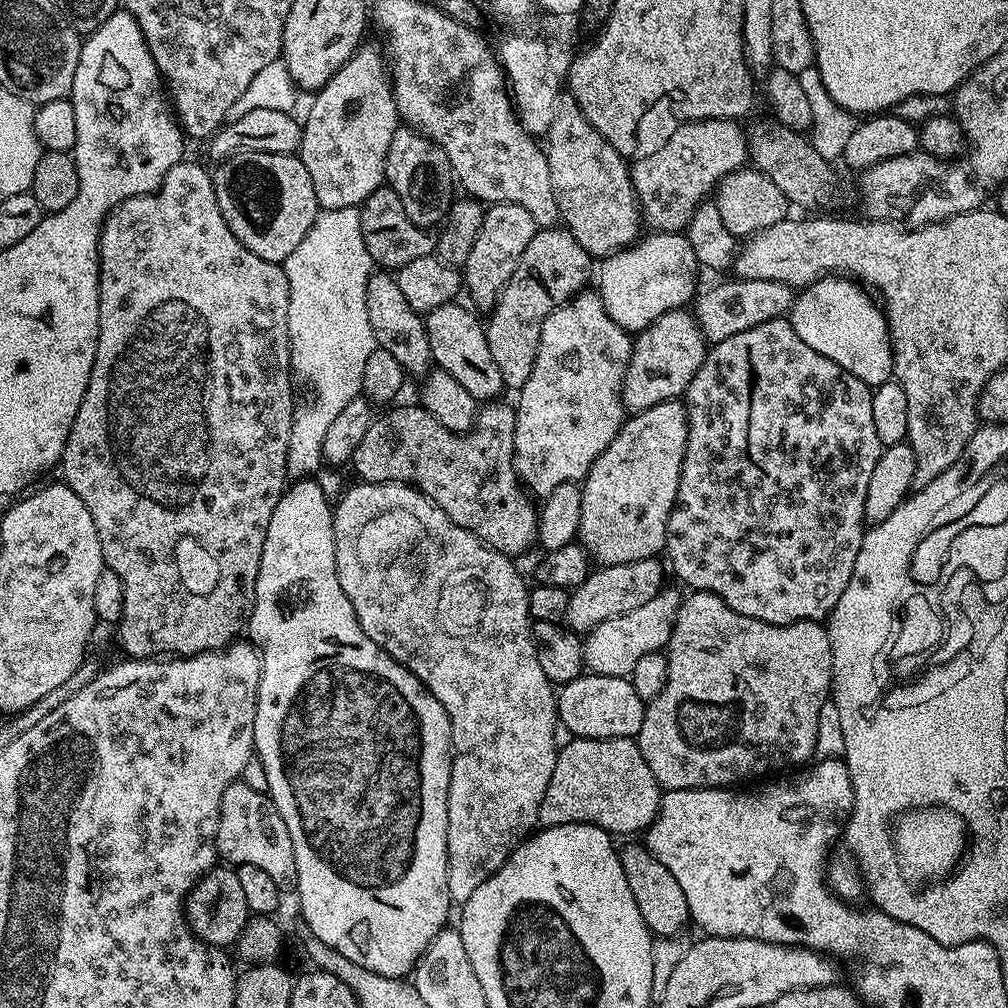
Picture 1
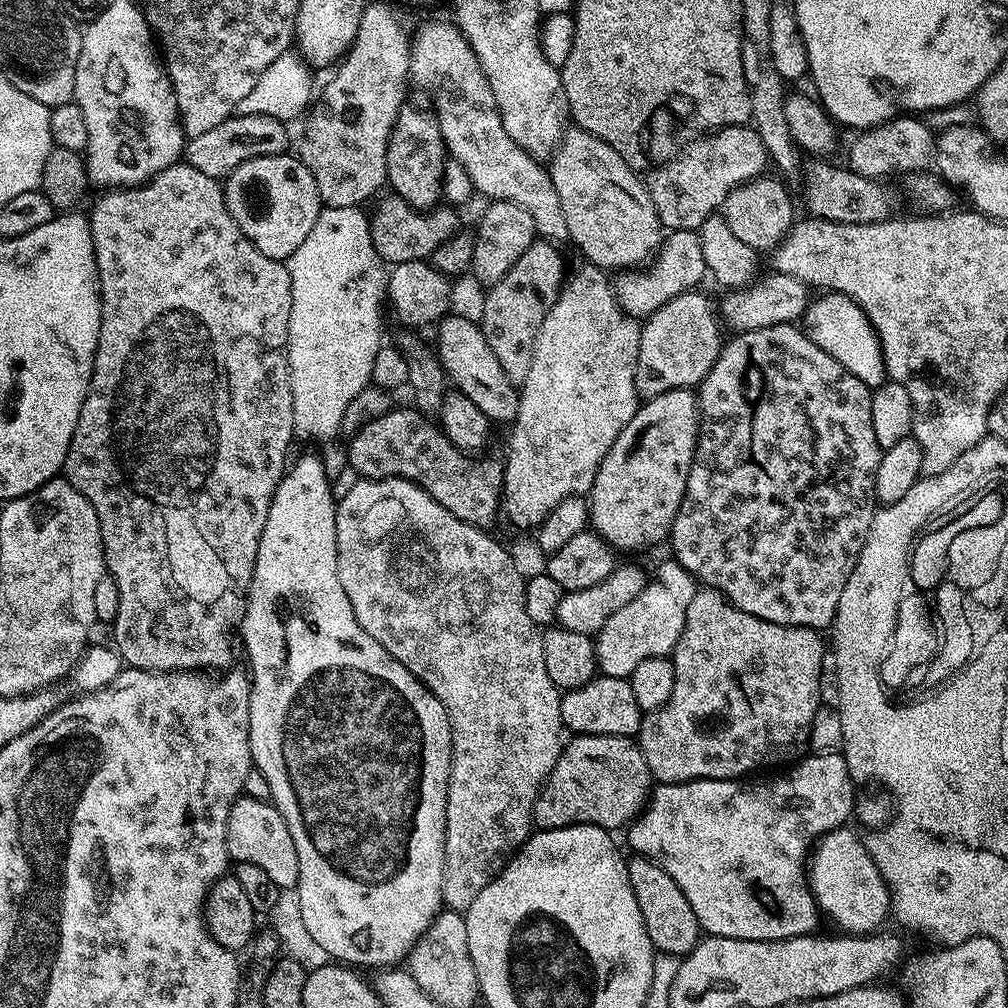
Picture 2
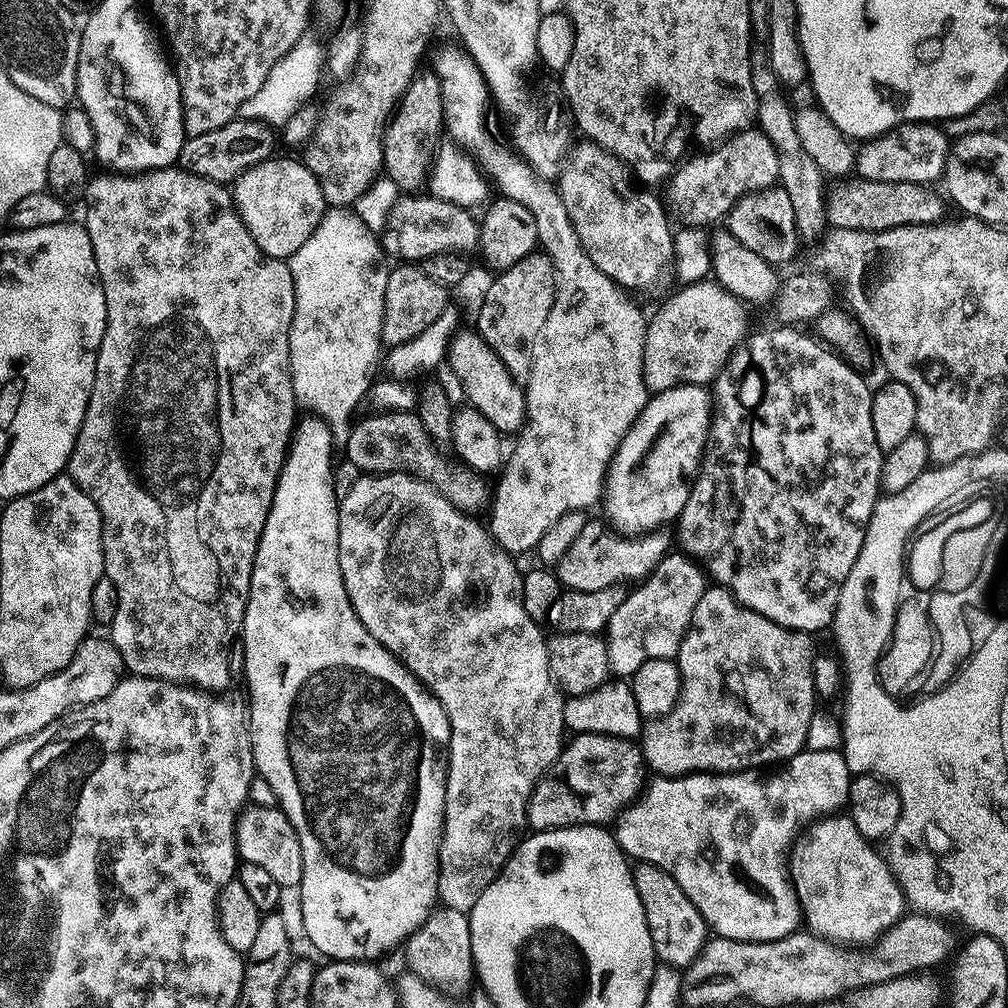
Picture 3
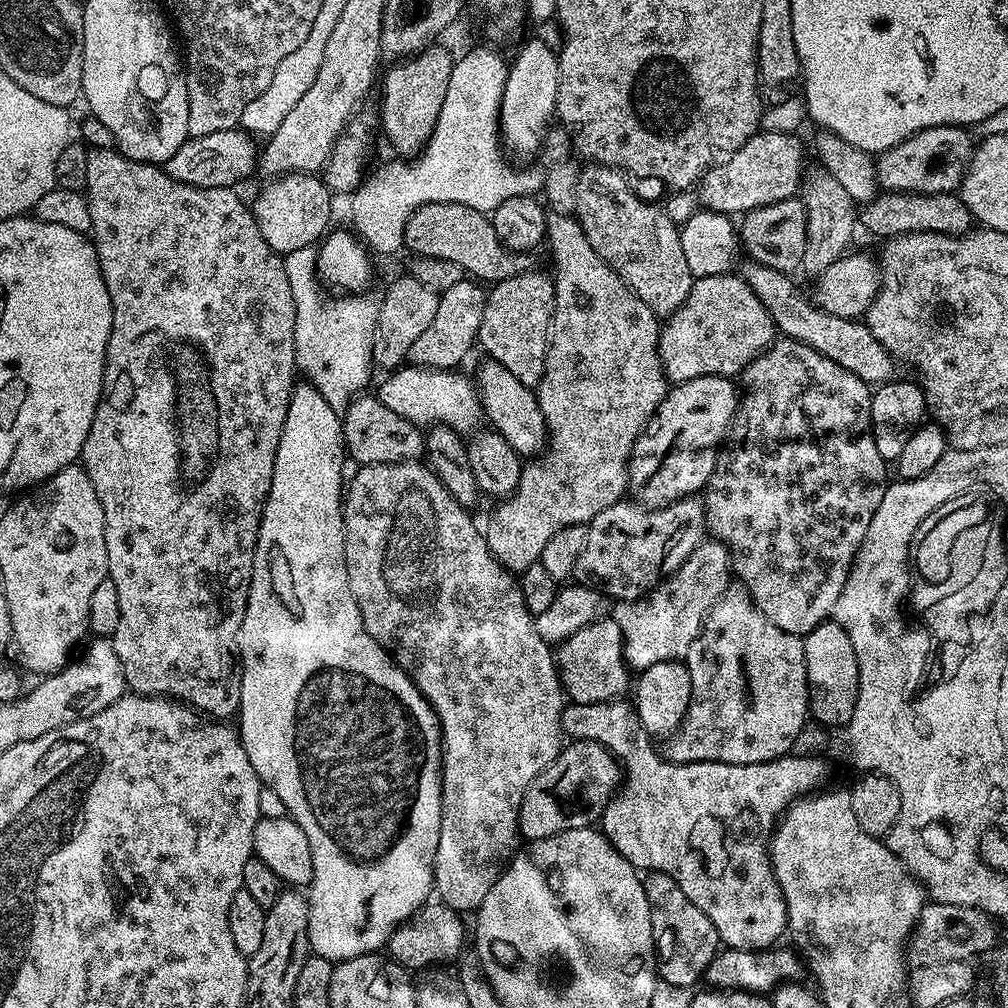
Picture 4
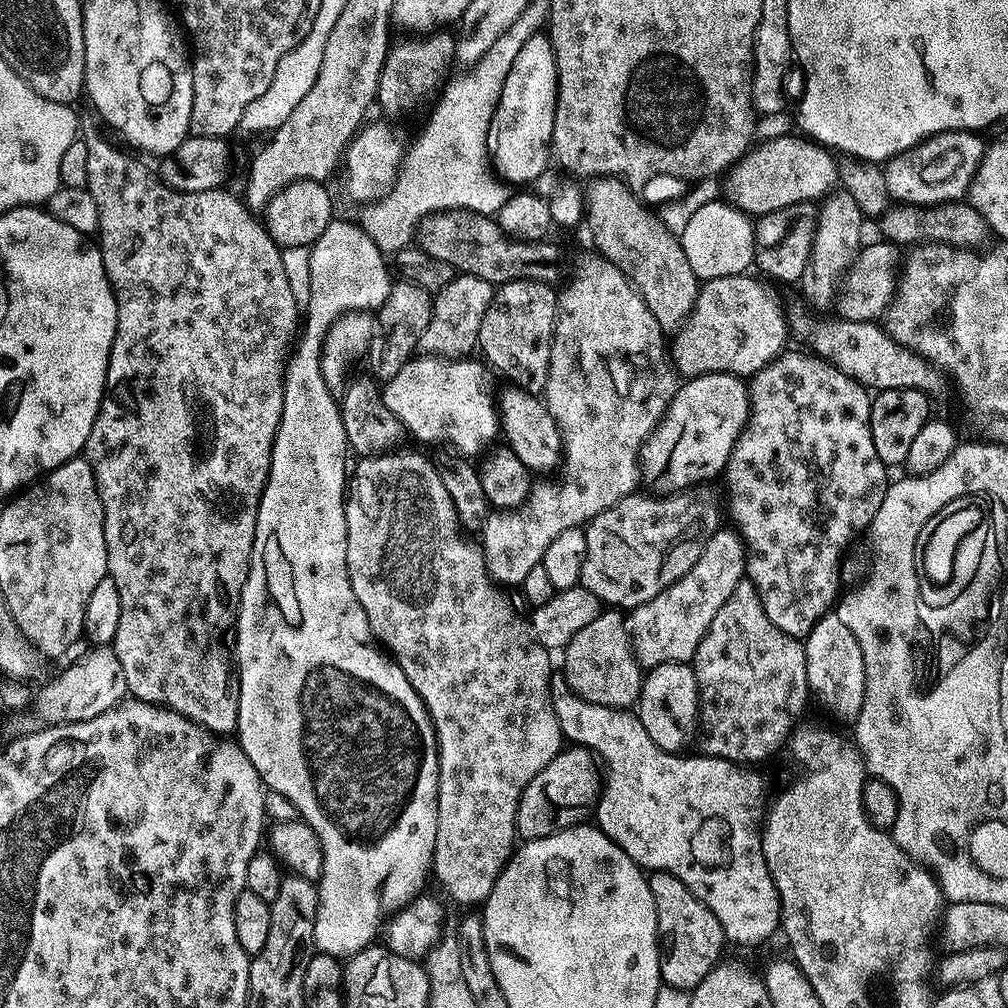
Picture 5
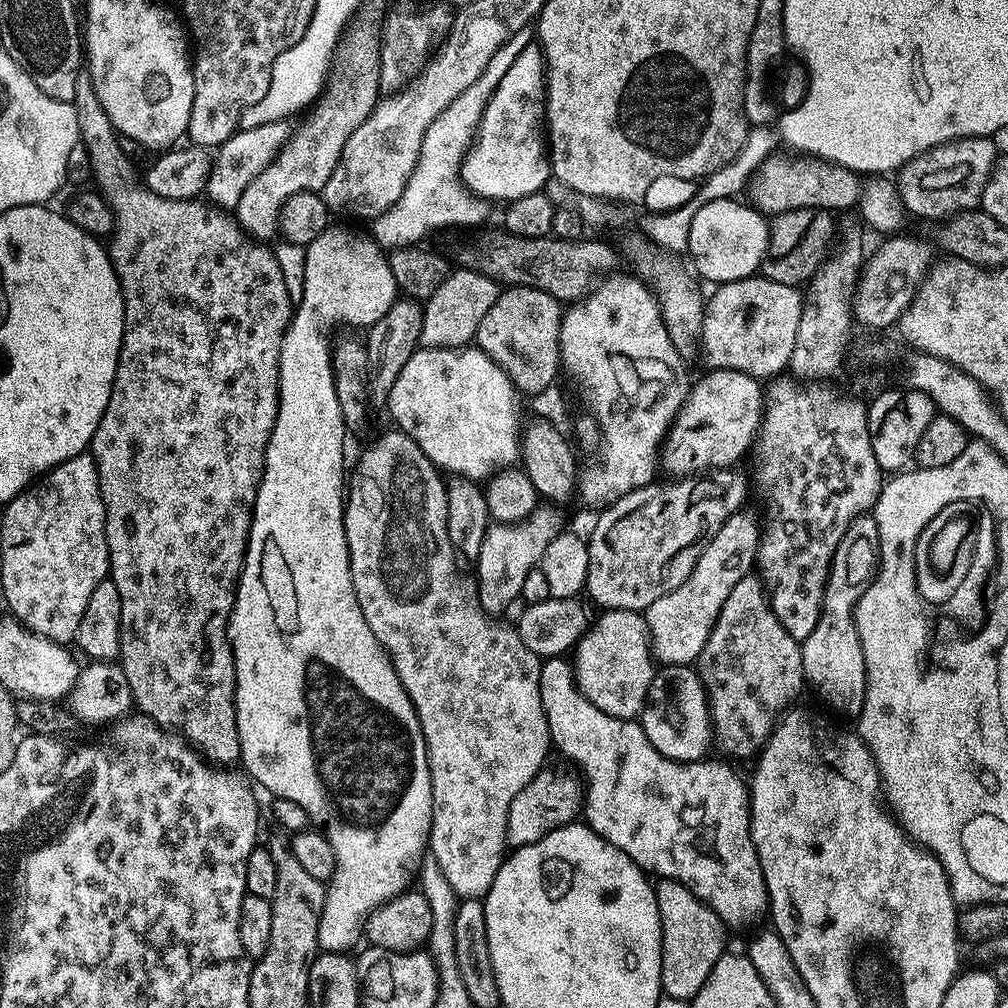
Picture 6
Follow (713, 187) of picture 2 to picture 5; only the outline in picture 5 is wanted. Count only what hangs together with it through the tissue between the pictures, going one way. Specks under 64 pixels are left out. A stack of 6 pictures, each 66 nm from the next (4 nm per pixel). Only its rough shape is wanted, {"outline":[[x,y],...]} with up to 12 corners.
{"outline":[[776,137],[731,173],[733,205],[759,218],[823,201],[837,157]]}

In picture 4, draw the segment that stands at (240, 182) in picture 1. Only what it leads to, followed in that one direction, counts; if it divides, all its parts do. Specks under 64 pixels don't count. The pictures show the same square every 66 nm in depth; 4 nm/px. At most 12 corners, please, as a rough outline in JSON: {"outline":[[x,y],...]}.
{"outline":[[289,172],[256,196],[262,238],[285,254],[329,231],[333,193]]}

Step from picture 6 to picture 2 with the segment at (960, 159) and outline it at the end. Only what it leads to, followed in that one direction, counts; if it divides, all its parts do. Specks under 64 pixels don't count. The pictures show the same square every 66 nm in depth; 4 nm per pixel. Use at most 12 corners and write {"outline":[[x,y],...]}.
{"outline":[[905,114],[863,129],[847,167],[871,180],[931,169],[936,136]]}

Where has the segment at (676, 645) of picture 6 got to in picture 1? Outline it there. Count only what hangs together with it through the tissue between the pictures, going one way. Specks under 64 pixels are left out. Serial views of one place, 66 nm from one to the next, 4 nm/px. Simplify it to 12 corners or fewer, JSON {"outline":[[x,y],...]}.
{"outline":[[665,586],[583,637],[587,671],[628,678],[667,649],[682,599]]}

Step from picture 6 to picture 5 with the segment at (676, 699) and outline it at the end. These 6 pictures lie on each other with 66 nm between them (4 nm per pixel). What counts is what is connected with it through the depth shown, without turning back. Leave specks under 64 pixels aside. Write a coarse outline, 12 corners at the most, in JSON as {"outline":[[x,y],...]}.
{"outline":[[691,663],[647,669],[638,715],[663,752],[698,732]]}

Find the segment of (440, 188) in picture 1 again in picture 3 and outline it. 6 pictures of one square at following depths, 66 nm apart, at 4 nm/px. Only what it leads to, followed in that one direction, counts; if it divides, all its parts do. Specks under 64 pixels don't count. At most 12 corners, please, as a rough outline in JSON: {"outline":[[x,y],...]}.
{"outline":[[435,71],[413,76],[384,130],[383,171],[429,177],[446,128]]}

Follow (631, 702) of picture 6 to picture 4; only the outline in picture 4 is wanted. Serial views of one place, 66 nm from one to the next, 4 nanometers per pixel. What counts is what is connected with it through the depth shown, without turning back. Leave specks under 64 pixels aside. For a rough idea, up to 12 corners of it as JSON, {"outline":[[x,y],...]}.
{"outline":[[589,619],[554,652],[573,704],[630,688],[619,619]]}

